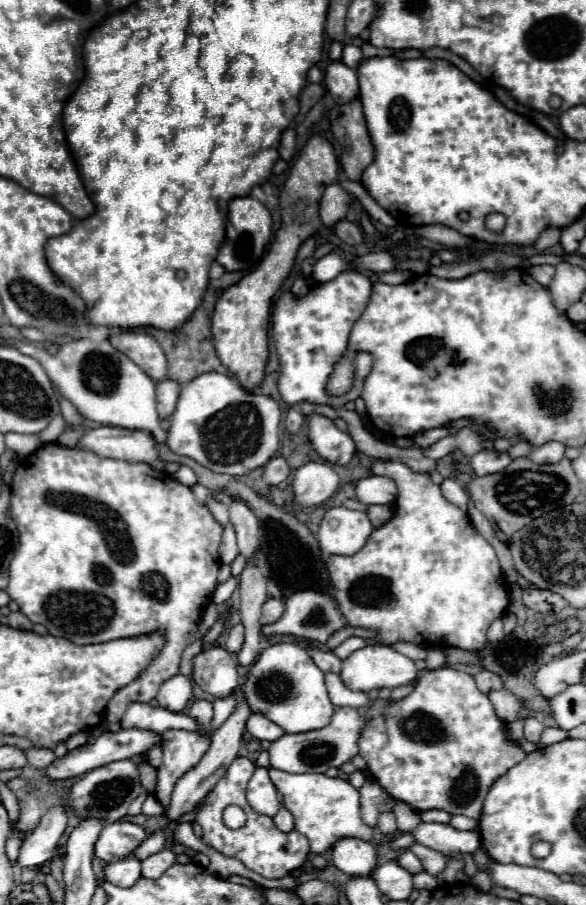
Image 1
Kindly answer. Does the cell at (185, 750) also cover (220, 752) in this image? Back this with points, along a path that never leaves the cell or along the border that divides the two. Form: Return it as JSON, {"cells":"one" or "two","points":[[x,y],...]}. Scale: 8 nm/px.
{"cells":"two","points":[[171,803],[171,797],[177,781],[201,762],[204,754],[211,748],[212,736]]}

